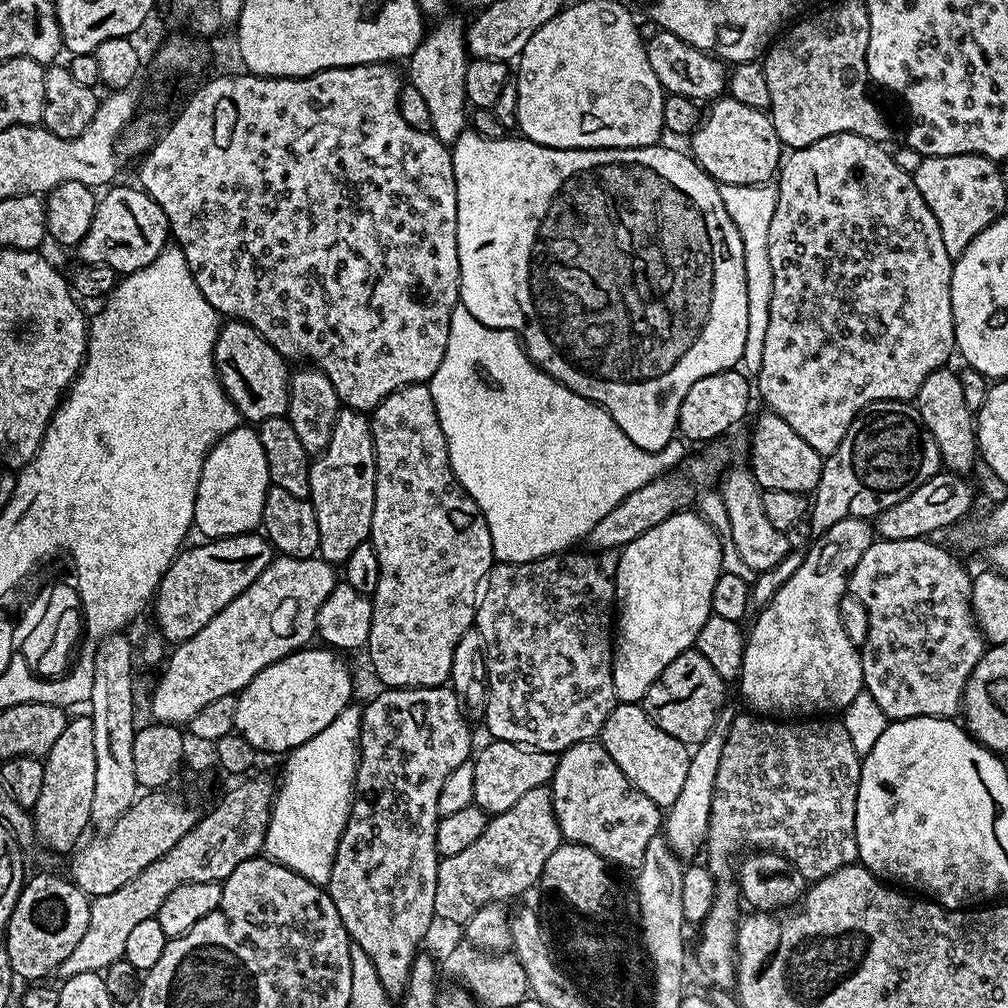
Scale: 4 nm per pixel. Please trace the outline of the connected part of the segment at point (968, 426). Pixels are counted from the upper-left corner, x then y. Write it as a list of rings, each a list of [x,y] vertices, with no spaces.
[[[945,366],[934,370],[934,374],[930,374],[926,382],[922,382],[914,403],[920,411],[926,430],[930,430],[934,442],[938,442],[941,465],[949,472],[968,474],[971,473],[978,457],[976,421],[970,406],[966,406],[966,397],[962,394],[960,377],[950,369],[951,367]]]

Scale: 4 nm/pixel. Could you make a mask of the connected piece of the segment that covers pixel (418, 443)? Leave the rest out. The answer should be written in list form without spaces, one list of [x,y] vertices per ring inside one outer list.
[[[427,383],[408,384],[404,388],[394,390],[389,396],[382,401],[376,408],[371,409],[370,419],[372,422],[372,441],[376,447],[376,489],[374,490],[374,514],[372,515],[372,535],[370,543],[374,546],[374,550],[378,554],[378,566],[380,567],[380,577],[378,578],[378,590],[370,598],[372,601],[372,621],[370,622],[370,638],[366,645],[366,653],[368,652],[368,660],[372,663],[372,668],[376,671],[376,676],[381,680],[385,689],[389,688],[439,688],[449,683],[452,675],[452,659],[454,658],[454,646],[458,646],[458,638],[462,638],[462,634],[466,634],[472,627],[476,618],[476,606],[478,603],[478,593],[481,591],[482,585],[487,577],[488,571],[492,569],[494,557],[492,554],[492,532],[486,526],[484,515],[478,510],[476,503],[468,497],[468,493],[464,491],[456,482],[456,475],[450,466],[450,458],[448,457],[448,443],[442,434],[442,426],[438,422],[438,414],[434,406],[434,398],[432,397],[431,387]]]

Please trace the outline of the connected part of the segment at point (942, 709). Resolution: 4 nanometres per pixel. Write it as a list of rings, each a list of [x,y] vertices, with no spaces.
[[[928,538],[873,539],[858,566],[854,566],[854,574],[848,583],[849,593],[866,606],[868,615],[866,642],[859,645],[863,691],[872,695],[889,721],[923,716],[955,717],[964,703],[966,682],[986,651],[986,641],[972,614],[970,572],[951,556],[953,553],[947,547],[939,548],[932,543],[936,542]]]

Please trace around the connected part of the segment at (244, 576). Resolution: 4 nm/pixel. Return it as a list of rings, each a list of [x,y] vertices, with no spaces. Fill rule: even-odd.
[[[243,532],[240,536],[227,536],[221,540],[208,540],[200,542],[197,548],[185,547],[172,561],[172,565],[166,570],[166,574],[160,579],[154,597],[154,608],[156,604],[156,624],[159,635],[165,641],[179,642],[194,638],[206,622],[210,622],[222,611],[227,604],[234,602],[238,594],[242,594],[257,580],[270,566],[274,559],[274,549],[263,535]]]

